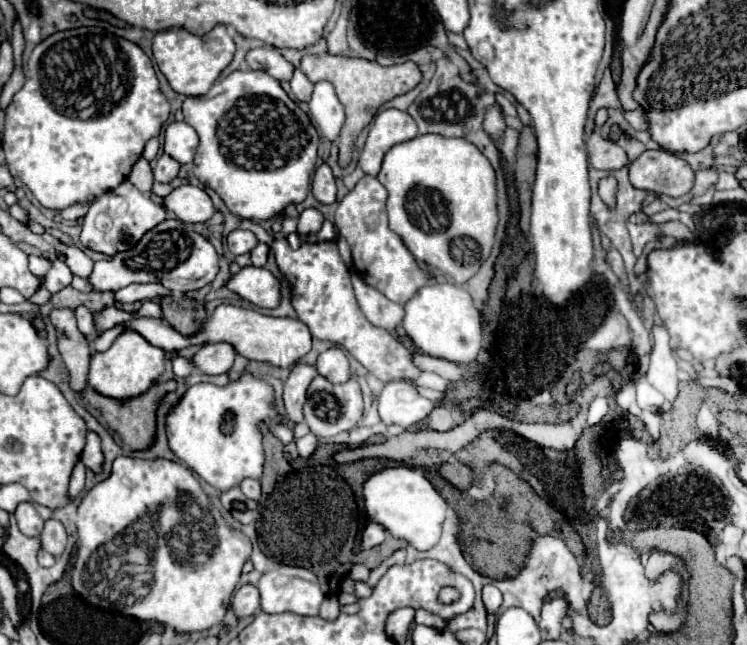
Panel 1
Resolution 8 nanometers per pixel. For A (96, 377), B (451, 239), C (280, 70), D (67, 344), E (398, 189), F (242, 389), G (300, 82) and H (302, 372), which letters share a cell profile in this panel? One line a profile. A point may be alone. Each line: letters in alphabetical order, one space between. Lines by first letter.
A
B E
C
D
F
G
H

